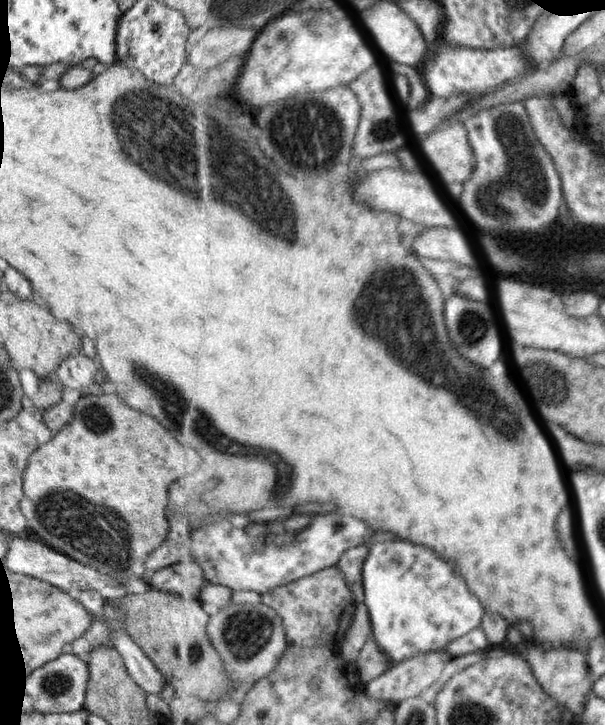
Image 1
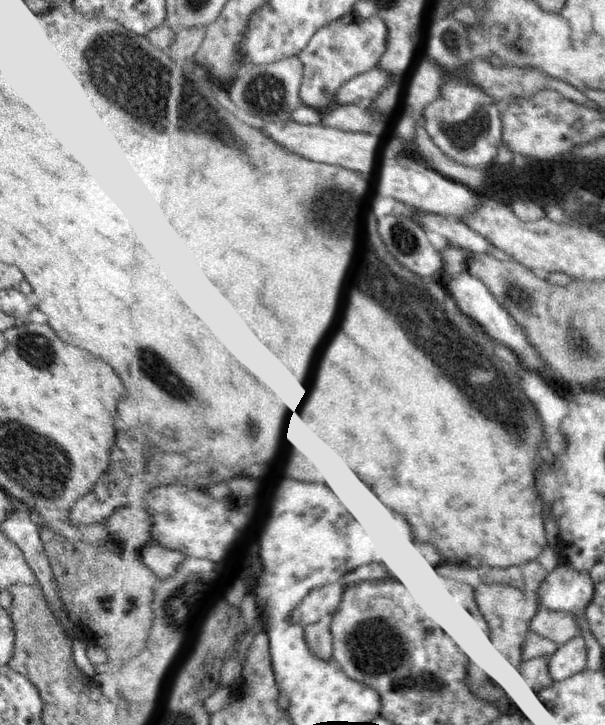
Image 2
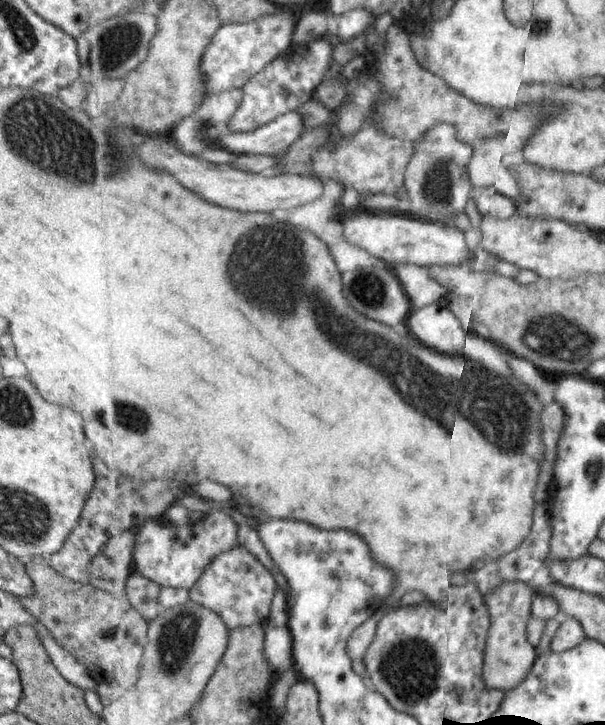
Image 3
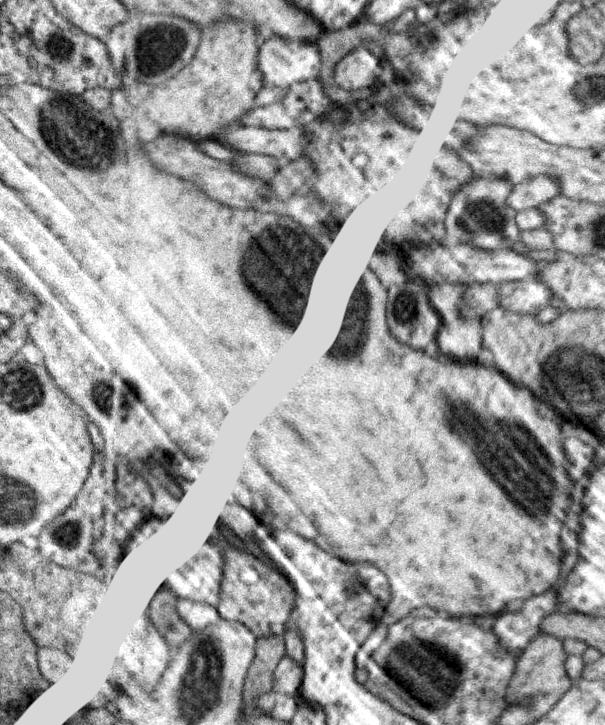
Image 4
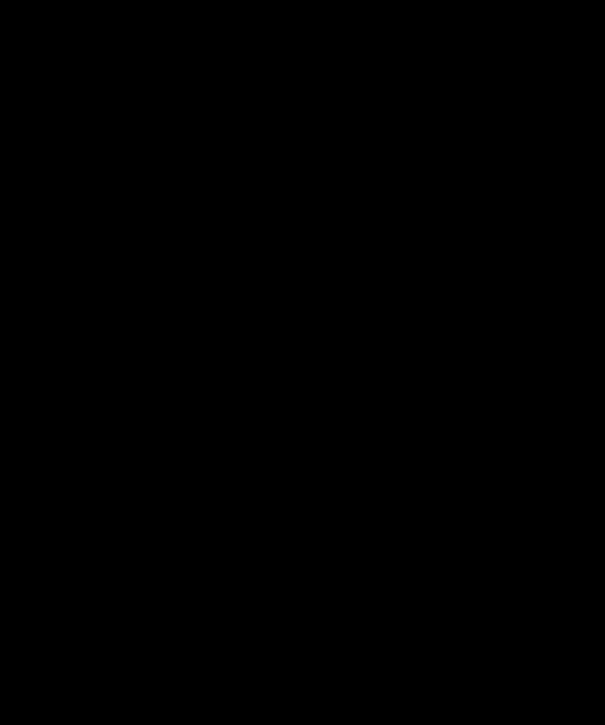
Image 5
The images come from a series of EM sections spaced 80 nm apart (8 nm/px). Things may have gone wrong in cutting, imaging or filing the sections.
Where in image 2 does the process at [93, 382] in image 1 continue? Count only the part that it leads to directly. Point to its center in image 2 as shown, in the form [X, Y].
[11, 302]

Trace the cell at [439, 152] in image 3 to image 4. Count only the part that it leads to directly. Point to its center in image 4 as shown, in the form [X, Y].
[480, 217]

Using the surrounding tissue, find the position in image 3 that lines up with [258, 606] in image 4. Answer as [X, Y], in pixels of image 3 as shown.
[234, 598]

